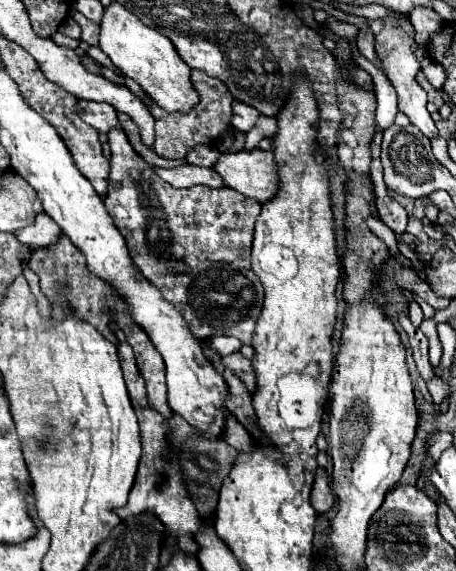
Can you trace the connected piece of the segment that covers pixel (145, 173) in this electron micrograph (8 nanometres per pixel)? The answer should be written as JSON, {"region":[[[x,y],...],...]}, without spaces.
{"region":[[[112,128],[108,132],[108,144],[112,150],[112,170],[104,206],[116,228],[126,238],[130,256],[140,268],[142,276],[148,278],[172,306],[176,306],[196,338],[208,340],[216,334],[224,334],[238,338],[242,344],[250,344],[264,298],[262,284],[250,268],[252,232],[260,214],[260,204],[230,188],[172,188],[168,182],[158,178],[152,166],[148,166],[134,152],[122,128]]]}

